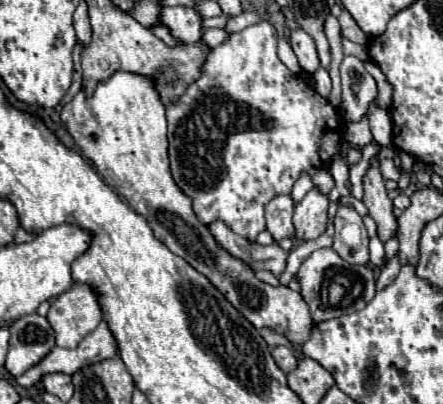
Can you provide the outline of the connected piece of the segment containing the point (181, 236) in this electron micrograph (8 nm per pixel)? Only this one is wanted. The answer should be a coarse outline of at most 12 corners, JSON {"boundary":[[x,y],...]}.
{"boundary":[[117,71],[61,119],[99,175],[257,329],[311,337],[301,293],[215,241],[169,169],[165,107]]}

